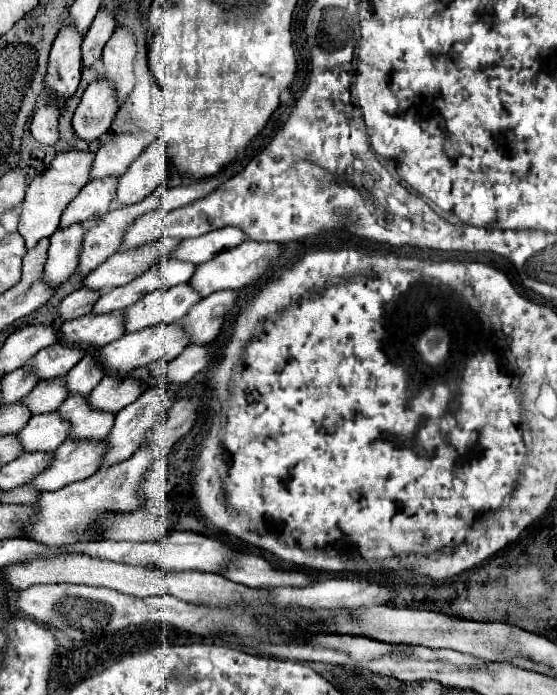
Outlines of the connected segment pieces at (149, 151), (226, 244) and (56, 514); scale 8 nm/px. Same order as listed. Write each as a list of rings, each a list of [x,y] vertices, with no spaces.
[[[152,143],[120,177],[116,205],[132,205],[136,201],[142,201],[142,197],[166,181],[168,171],[170,159],[164,143]]]
[[[238,227],[216,229],[212,233],[200,235],[196,239],[184,239],[178,245],[178,249],[174,251],[174,259],[200,265],[200,263],[206,263],[208,259],[212,259],[216,253],[240,245],[244,239],[248,239],[248,237]]]
[[[140,445],[132,457],[118,461],[116,465],[102,467],[84,481],[70,483],[58,491],[42,493],[38,503],[34,503],[34,507],[38,509],[38,515],[26,527],[28,539],[34,539],[44,545],[98,541],[102,533],[102,529],[98,527],[98,521],[104,511],[132,511],[142,507],[140,495],[136,493],[136,489],[140,487],[140,477],[144,475],[144,469],[148,467],[148,463],[154,461],[152,449],[154,449],[152,445]]]

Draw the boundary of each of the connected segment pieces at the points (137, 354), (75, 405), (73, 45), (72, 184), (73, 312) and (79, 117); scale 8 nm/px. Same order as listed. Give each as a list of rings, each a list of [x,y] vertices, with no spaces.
[[[160,323],[160,325],[154,325],[154,327],[146,327],[146,329],[140,329],[140,331],[134,331],[134,333],[124,333],[120,339],[108,343],[100,355],[98,355],[98,361],[102,363],[104,369],[108,371],[118,371],[118,373],[128,373],[136,367],[144,367],[156,359],[166,359],[166,361],[172,361],[174,357],[178,357],[182,353],[182,349],[190,343],[188,339],[188,333],[182,329],[180,323]]]
[[[68,395],[58,411],[72,425],[70,437],[74,439],[106,439],[116,417],[108,411],[94,409],[88,405],[88,397],[82,395]]]
[[[66,25],[58,31],[46,73],[46,89],[58,97],[68,99],[72,91],[78,89],[80,71],[82,71],[82,35],[74,25]]]
[[[90,151],[56,153],[50,167],[32,179],[32,183],[26,189],[26,197],[24,197],[24,205],[22,205],[22,213],[20,213],[20,223],[18,223],[18,233],[24,237],[26,249],[32,249],[42,237],[52,237],[52,233],[60,225],[60,215],[66,209],[66,205],[90,181],[92,161],[94,161],[94,153],[90,153]]]
[[[82,287],[82,289],[70,293],[70,295],[60,303],[60,307],[58,307],[60,319],[62,319],[62,321],[70,321],[70,319],[76,319],[76,317],[80,317],[80,315],[90,313],[92,307],[94,307],[94,303],[98,301],[98,297],[100,297],[100,291],[96,293],[94,289],[86,289],[86,287]]]
[[[100,75],[86,87],[74,111],[72,125],[76,135],[86,141],[98,139],[100,135],[108,133],[116,111],[118,111],[116,89],[104,75]]]

